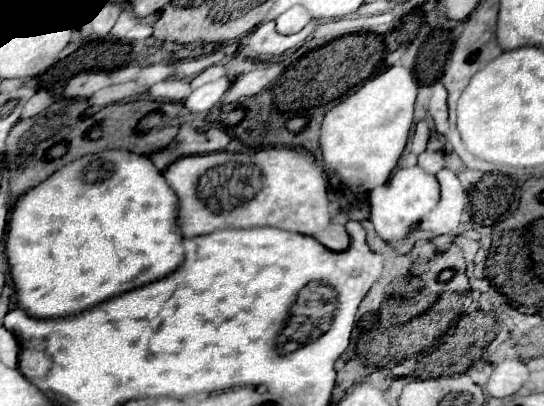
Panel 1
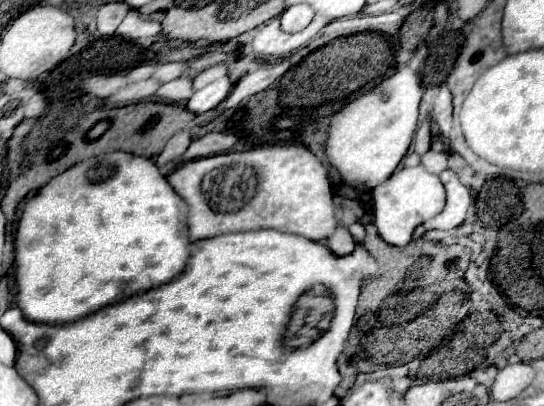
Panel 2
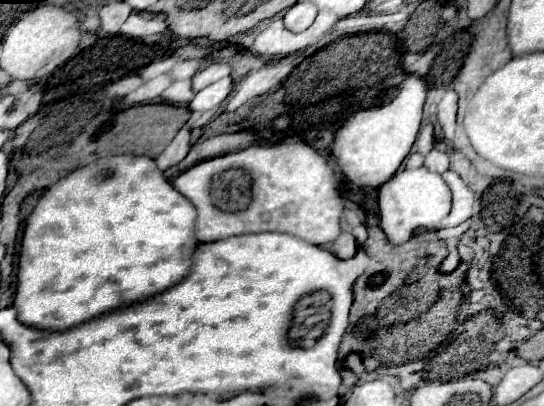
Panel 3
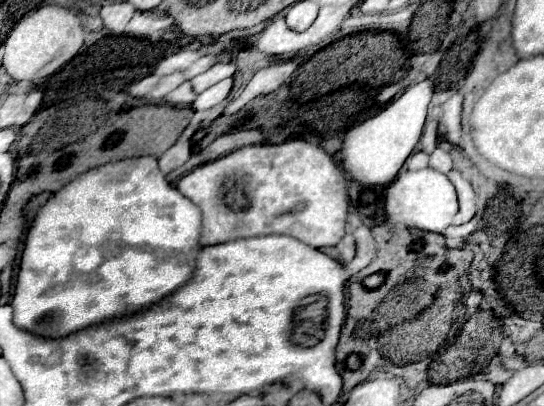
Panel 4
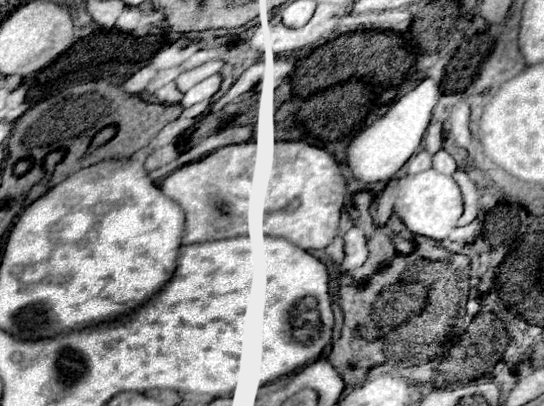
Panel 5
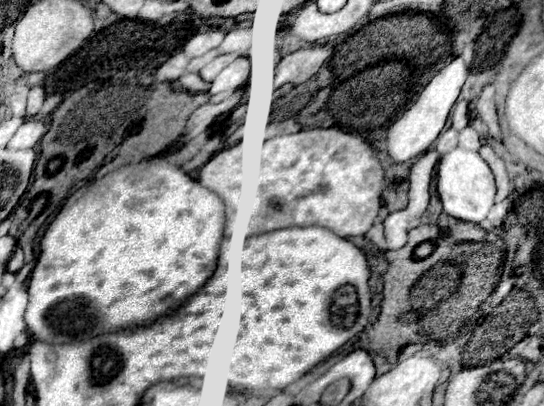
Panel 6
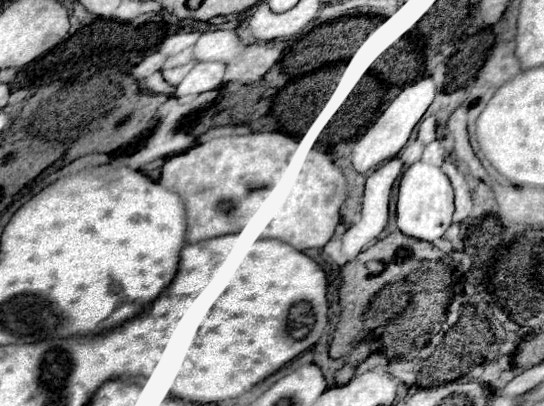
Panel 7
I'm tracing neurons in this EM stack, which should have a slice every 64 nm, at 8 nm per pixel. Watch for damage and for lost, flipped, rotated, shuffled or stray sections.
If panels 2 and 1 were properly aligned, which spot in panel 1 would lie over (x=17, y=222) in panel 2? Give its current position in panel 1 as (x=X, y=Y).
(x=17, y=222)

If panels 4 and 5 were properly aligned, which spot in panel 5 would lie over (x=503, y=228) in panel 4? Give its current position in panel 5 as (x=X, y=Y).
(x=503, y=231)

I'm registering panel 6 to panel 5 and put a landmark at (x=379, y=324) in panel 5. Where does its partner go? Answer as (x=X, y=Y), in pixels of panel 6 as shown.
(x=414, y=306)

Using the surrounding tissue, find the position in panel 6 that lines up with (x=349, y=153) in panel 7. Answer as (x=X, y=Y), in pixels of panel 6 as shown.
(x=391, y=141)

